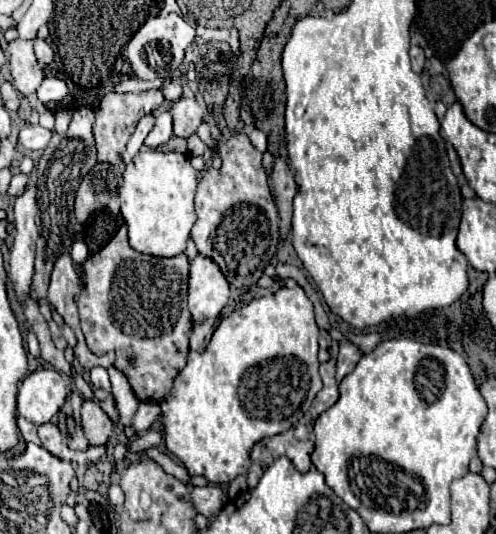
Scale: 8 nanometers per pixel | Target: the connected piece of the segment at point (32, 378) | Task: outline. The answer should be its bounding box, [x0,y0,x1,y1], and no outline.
[17,367,67,427]

